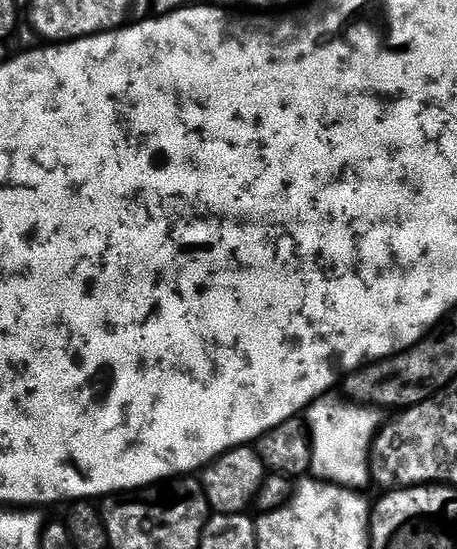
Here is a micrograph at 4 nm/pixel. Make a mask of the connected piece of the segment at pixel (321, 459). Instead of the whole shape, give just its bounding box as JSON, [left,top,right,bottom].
[306,400,382,490]

